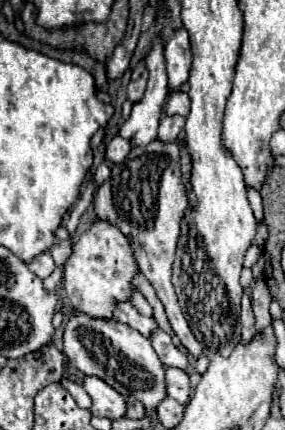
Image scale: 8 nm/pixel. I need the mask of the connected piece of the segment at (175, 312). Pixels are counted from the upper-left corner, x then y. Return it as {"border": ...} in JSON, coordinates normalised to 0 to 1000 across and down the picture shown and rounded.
{"border":[[[635,321],[614,330],[537,326],[509,340],[474,340],[425,381],[389,386],[389,414],[340,437],[326,474],[354,512],[404,516],[404,526],[418,526],[418,535],[460,558],[488,628],[530,656],[558,698],[572,702],[607,772],[628,781],[635,800],[691,833],[705,823],[705,800],[663,767],[600,660],[600,609],[621,572],[628,516],[663,479],[635,400],[635,344]]]}

